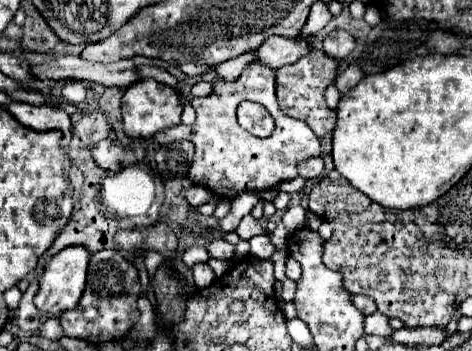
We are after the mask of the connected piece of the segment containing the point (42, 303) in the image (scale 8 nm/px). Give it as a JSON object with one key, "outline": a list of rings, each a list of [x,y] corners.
{"outline":[[[82,246],[64,248],[56,256],[52,256],[52,260],[44,266],[44,272],[40,276],[40,290],[34,298],[34,304],[42,314],[46,314],[48,318],[52,318],[52,316],[58,318],[62,312],[76,308],[76,304],[84,292],[84,284],[86,284],[88,260],[90,260],[90,254]]]}

